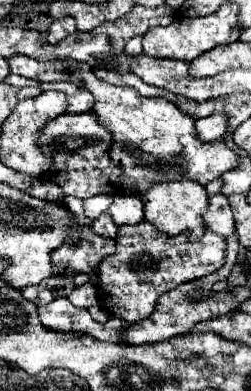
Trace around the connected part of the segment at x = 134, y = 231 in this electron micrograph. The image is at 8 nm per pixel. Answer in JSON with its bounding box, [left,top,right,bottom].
[98,221,226,323]

